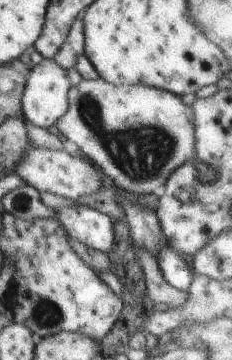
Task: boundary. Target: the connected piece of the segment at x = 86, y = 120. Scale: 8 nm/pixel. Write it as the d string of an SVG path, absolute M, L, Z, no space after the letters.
M101 78L82 80L77 86L71 86L68 93L67 112L59 118L54 127L67 140L75 143L80 155L105 173L115 186L127 190L135 196L152 194L155 188L161 188L183 162L195 159L195 126L193 126L192 106L183 103L181 97L165 90L143 84L113 85Z

